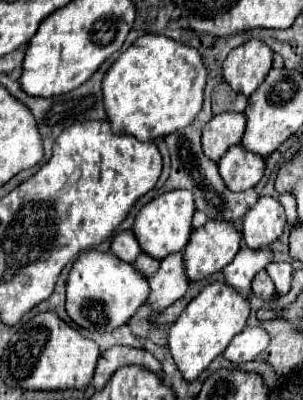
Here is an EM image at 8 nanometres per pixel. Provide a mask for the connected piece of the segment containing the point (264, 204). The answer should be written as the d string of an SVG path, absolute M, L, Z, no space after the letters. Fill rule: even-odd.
M262 196L246 212L242 224L242 236L244 242L256 250L262 246L270 246L274 240L278 240L284 232L284 226L286 226L286 212L282 204L272 196Z

